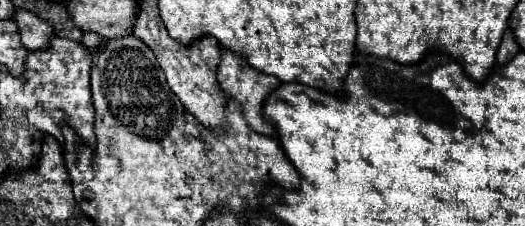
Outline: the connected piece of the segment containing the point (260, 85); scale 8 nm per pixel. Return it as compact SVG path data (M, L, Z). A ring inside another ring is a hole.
M221 48L221 62L219 62L219 66L217 66L217 80L219 80L219 86L225 90L225 94L229 94L231 98L235 98L235 100L239 102L241 114L245 116L245 120L247 120L247 124L249 124L251 128L255 128L255 130L261 132L261 134L267 134L267 136L277 138L275 128L271 126L271 122L263 120L263 116L261 116L261 106L263 106L265 98L269 96L269 92L271 92L275 86L279 86L279 78L269 76L269 74L263 74L263 72L259 72L259 70L253 70L243 56L239 58L239 54L235 54L233 50Z

